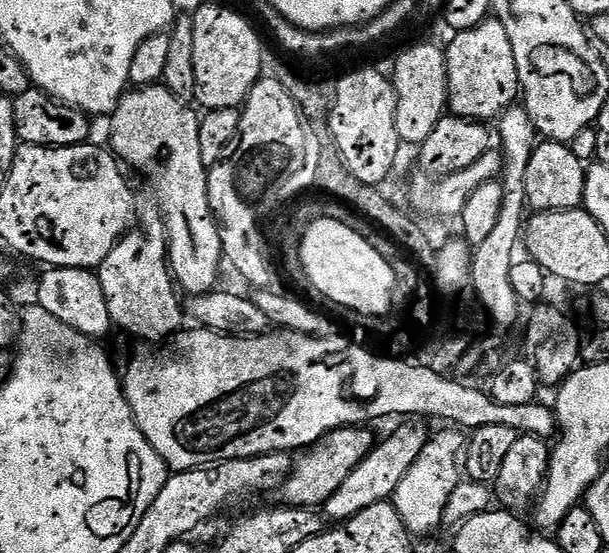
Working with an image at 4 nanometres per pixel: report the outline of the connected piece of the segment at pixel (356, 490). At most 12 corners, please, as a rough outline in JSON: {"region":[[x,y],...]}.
{"region":[[405,420],[323,503],[341,524],[392,499],[431,437]]}

